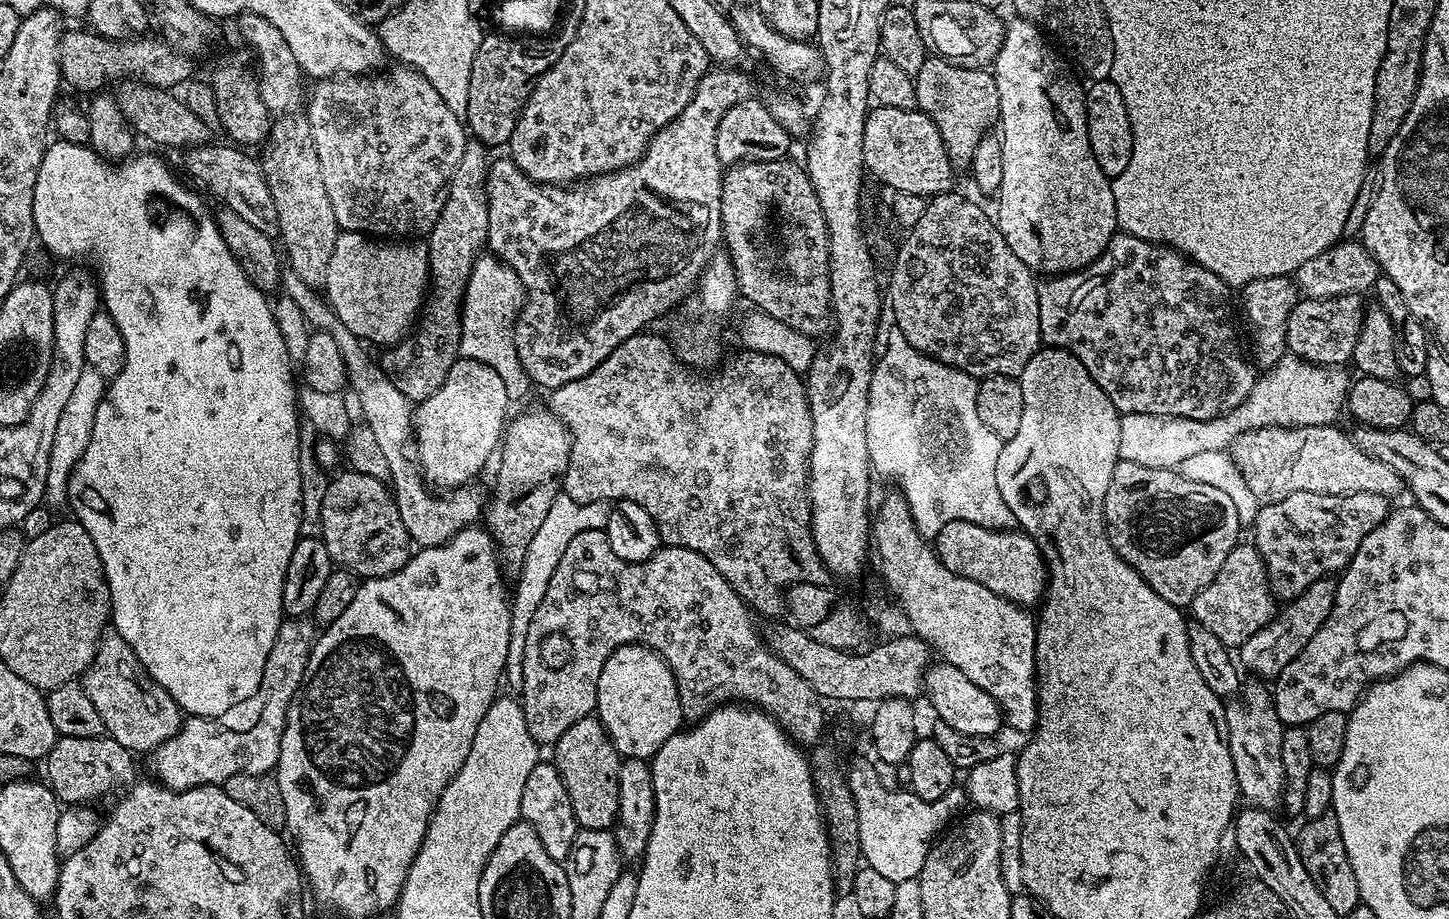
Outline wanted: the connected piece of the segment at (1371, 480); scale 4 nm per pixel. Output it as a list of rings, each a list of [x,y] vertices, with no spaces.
[[[1323,424],[1322,426],[1302,426],[1301,428],[1260,428],[1242,434],[1230,449],[1233,462],[1246,480],[1251,494],[1260,506],[1282,502],[1295,492],[1310,494],[1330,494],[1331,496],[1349,496],[1350,494],[1382,494],[1395,498],[1402,492],[1402,481],[1399,474],[1390,470],[1386,462],[1378,462],[1368,452],[1362,451],[1351,435],[1348,436],[1340,426]]]

